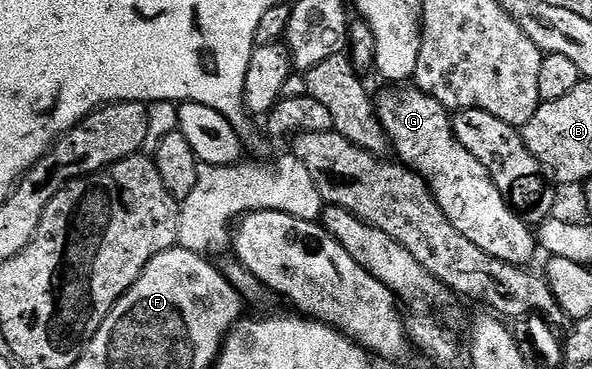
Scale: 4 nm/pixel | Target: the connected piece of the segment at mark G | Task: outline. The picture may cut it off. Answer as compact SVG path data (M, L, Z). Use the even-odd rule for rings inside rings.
M409 87L389 89L375 97L377 119L389 137L392 152L397 152L396 160L425 178L434 199L441 204L443 215L451 219L451 227L455 227L459 235L467 235L475 247L483 247L483 251L495 259L528 266L528 261L539 253L534 230L532 233L521 222L524 220L506 201L499 187L495 187L487 167L459 143L450 110L445 109L439 99L431 99L431 95L416 87L405 88Z

